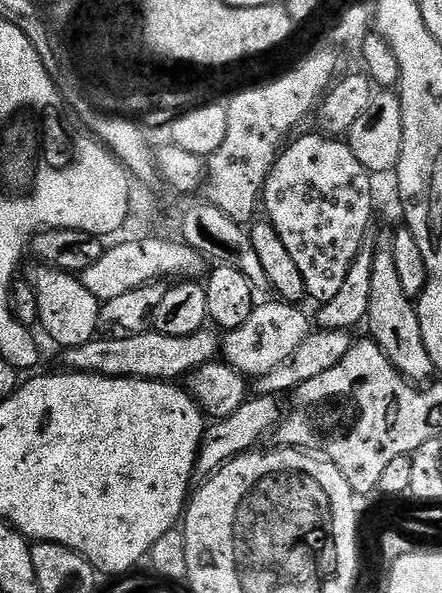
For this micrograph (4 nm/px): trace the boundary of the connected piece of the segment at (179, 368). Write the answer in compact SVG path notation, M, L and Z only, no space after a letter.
M149 329L117 339L97 337L86 345L69 347L63 352L63 366L74 371L86 371L90 375L180 381L194 369L213 362L220 355L221 342L221 336L212 329L190 333L190 337L166 337L166 333Z

